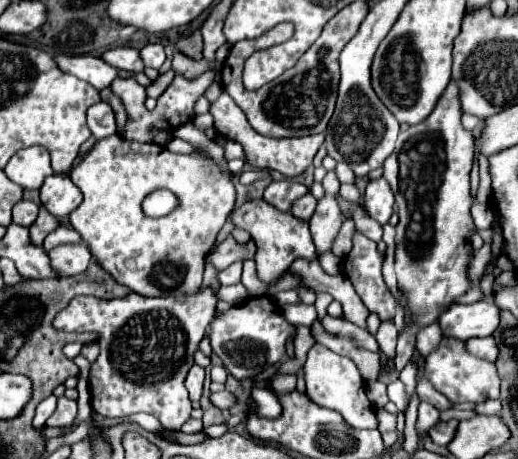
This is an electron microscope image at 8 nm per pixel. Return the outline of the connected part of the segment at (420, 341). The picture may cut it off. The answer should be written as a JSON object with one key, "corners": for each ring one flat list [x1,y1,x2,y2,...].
{"corners":[[436,320,436,322,424,326,424,328,418,332,418,336,416,336,416,346,418,346,418,350,422,350,422,354,428,356,428,354,434,350,434,346,438,346,440,340,442,340,442,330,440,330,438,320]]}

